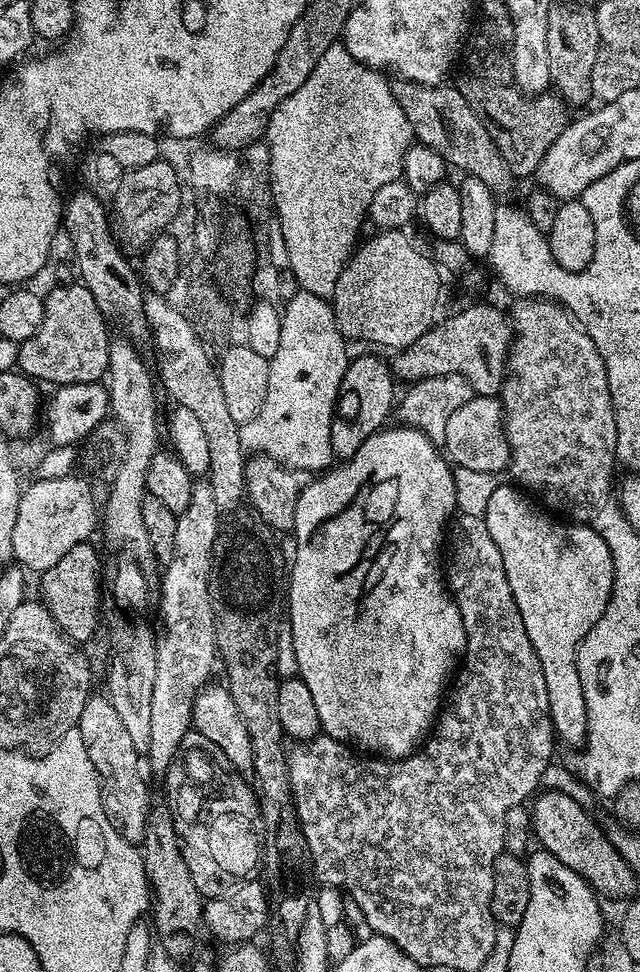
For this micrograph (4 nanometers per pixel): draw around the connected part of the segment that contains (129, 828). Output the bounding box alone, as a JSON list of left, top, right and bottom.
[78,694,153,845]

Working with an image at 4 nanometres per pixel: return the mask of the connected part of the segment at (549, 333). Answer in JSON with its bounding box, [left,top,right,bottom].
[498,298,618,522]

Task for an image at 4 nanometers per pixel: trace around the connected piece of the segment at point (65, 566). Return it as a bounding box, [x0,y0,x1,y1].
[39,542,100,645]

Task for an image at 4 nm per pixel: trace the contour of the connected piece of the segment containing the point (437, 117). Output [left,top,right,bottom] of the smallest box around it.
[391,78,514,194]

